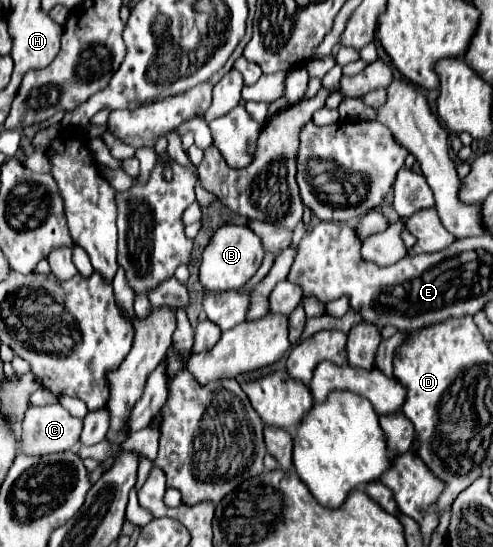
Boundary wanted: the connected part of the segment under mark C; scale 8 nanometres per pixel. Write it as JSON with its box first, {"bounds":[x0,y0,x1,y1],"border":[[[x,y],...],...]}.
{"bounds":[22,405,82,455],"border":[[[62,405],[30,407],[24,419],[22,449],[30,455],[70,451],[80,437],[82,419],[70,415]]]}

